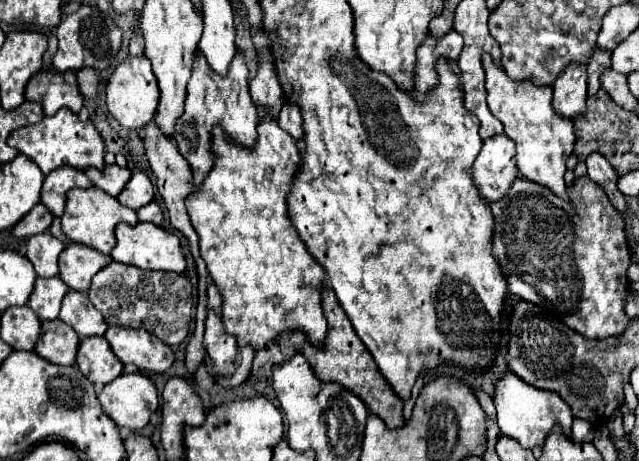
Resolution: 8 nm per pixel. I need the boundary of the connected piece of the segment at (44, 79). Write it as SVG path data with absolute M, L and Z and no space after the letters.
M72 70L58 74L38 72L26 86L26 100L40 102L46 116L54 116L60 108L70 108L78 114L84 102Z

